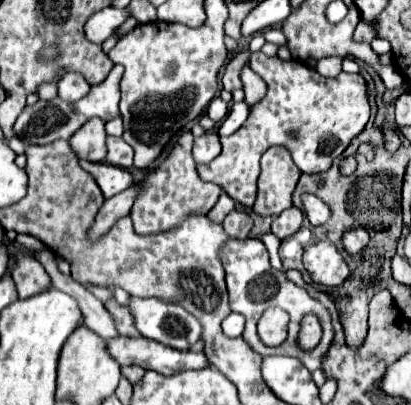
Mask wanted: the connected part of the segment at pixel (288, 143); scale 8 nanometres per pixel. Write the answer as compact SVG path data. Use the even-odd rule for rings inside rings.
M263 52L251 54L249 68L265 80L267 94L249 108L249 118L235 134L221 138L221 154L209 164L197 166L201 180L221 186L229 198L245 208L251 208L255 202L259 160L267 148L285 146L303 174L327 172L351 140L365 130L371 110L366 83L359 73L341 72L337 78L323 78L305 62L267 58ZM291 130L299 136L289 138Z

